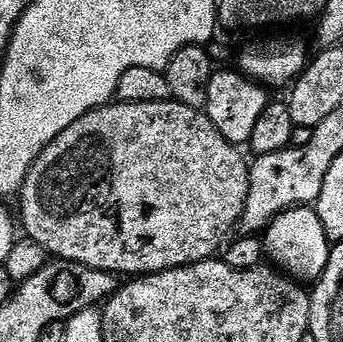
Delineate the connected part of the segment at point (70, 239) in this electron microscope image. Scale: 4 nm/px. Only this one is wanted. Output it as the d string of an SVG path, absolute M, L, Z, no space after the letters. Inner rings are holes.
M181 101L109 103L82 115L78 123L70 123L70 127L66 127L66 131L62 131L62 135L58 135L54 143L47 145L42 155L38 155L18 194L20 217L24 220L24 229L28 232L29 239L34 244L41 245L46 252L52 253L48 255L61 261L73 261L91 269L101 269L117 275L125 275L124 273L147 275L161 273L167 269L180 269L184 265L215 258L225 248L229 238L237 232L240 217L246 207L250 168L249 162L247 160L244 162L244 157L240 153L243 152L237 146L231 145L220 134L218 127L214 127L207 112L186 107ZM156 157L160 157L160 181L156 181Z

